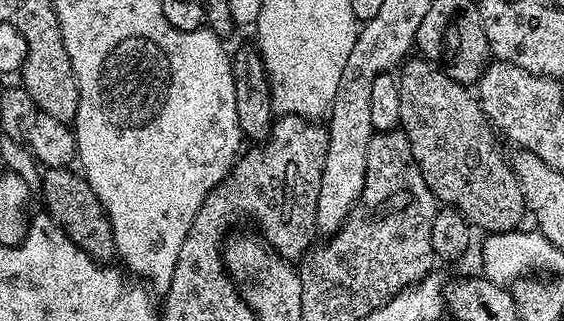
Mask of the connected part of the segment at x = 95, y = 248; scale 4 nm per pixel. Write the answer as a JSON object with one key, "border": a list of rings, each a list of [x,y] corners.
{"border":[[[71,168],[44,169],[41,174],[41,191],[43,190],[43,202],[46,213],[60,226],[85,253],[95,262],[108,263],[116,257],[115,241],[113,240],[113,228],[109,224],[109,216],[105,208],[101,208],[101,200],[89,188],[87,179],[82,173]]]}

